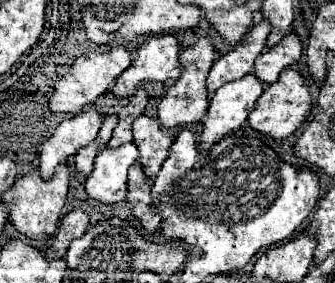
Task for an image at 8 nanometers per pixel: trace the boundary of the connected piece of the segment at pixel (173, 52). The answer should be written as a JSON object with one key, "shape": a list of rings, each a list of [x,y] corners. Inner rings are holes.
{"shape":[[[149,36],[137,48],[131,66],[117,78],[111,94],[117,98],[127,98],[135,94],[143,80],[173,82],[179,72],[179,44],[175,36]]]}

